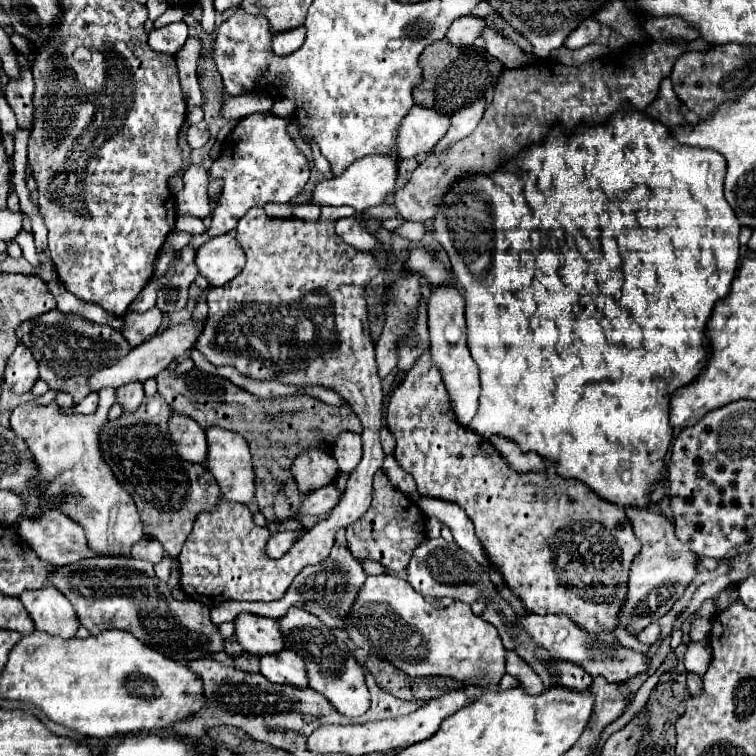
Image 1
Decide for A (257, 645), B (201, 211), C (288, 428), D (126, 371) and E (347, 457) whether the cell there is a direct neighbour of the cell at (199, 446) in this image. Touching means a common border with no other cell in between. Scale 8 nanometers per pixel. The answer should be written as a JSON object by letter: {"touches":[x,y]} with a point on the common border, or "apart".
{"A":"apart","B":"apart","C":{"touches":[190,417]},"D":"apart","E":"apart"}

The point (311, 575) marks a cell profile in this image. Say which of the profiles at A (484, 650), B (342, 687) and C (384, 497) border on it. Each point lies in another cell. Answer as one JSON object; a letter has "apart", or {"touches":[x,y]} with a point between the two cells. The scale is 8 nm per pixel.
{"A":{"touches":[353,602]},"B":{"touches":[309,613]},"C":{"touches":[350,551]}}

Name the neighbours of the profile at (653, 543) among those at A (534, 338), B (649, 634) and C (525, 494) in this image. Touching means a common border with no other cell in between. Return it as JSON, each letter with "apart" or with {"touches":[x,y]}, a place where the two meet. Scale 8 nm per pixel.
{"A":{"touches":[636,506]},"B":{"touches":[646,627]},"C":{"touches":[630,563]}}

